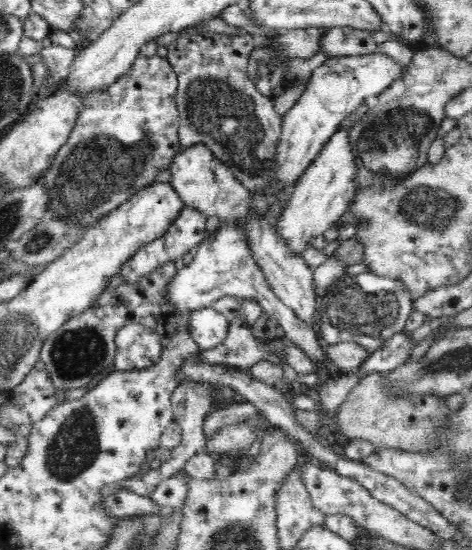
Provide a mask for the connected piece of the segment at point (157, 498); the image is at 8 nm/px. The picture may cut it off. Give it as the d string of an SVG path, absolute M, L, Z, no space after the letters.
M185 469L173 477L162 481L154 493L150 493L152 502L162 505L169 510L180 509L188 497L188 479Z

